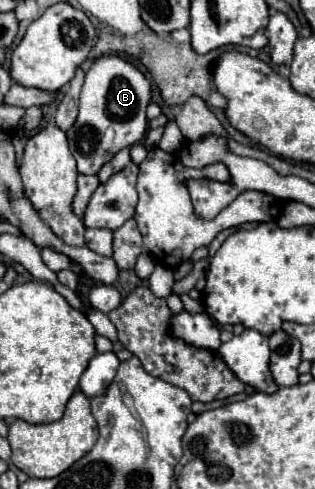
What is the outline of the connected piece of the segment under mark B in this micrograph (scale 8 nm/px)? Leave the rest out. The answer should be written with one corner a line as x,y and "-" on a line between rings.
105,55
93,61
81,89
79,117
67,131
69,149
77,161
77,171
97,175
97,171
113,159
113,155
141,141
147,131
145,109
151,101
151,85
147,77
129,61
117,55

